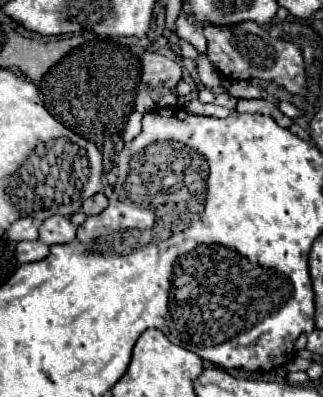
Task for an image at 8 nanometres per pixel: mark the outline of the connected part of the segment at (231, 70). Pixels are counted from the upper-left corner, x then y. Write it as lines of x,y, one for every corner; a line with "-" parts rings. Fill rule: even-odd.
251,21
231,25
231,27
207,25
205,35
209,39
207,59
225,77
241,79
241,81
251,81
253,77
259,77
259,79
267,79
267,81
275,81
277,85
283,85
293,95
301,95
301,97
307,95
305,67
303,67
303,57
297,45
271,39
263,27

